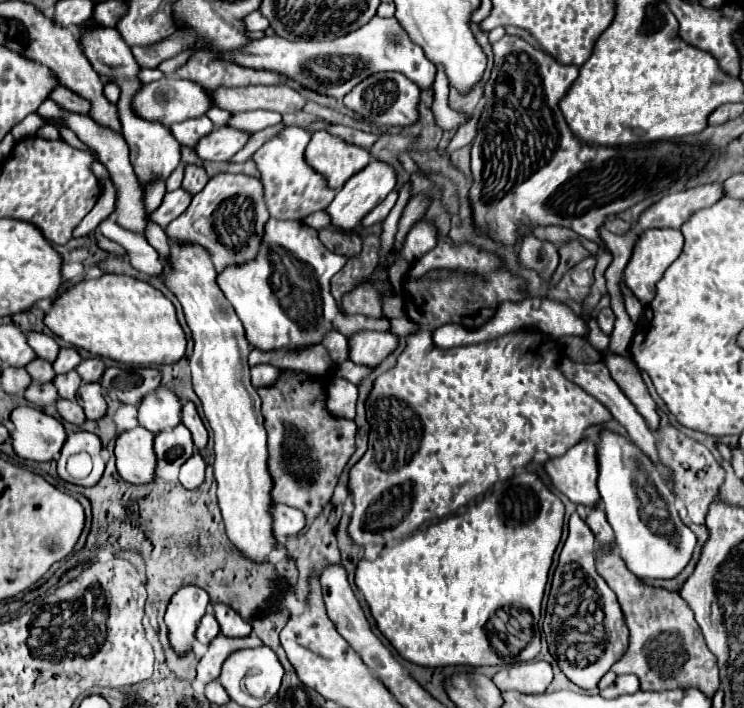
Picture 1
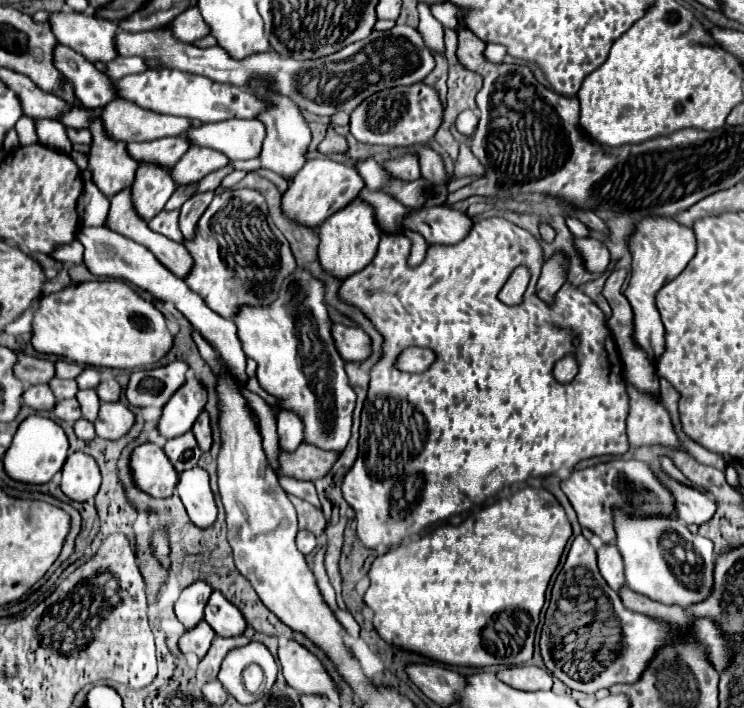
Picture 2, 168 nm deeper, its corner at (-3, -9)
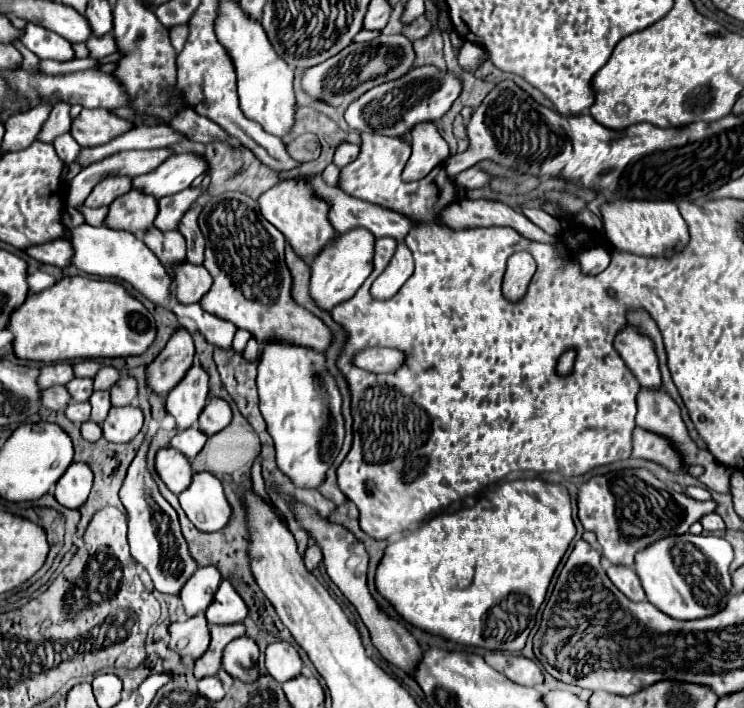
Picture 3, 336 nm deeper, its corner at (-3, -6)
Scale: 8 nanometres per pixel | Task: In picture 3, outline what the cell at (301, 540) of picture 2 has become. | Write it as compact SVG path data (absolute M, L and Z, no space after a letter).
M308 545L308 549L306 549L306 553L304 553L304 563L306 563L306 567L310 569L310 571L314 571L316 567L318 567L318 563L322 561L322 555L320 555L320 549L316 549L316 545Z

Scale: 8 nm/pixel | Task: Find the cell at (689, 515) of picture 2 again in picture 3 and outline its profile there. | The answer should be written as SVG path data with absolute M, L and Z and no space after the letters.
M716 513L704 515L704 517L700 519L700 523L702 523L704 531L718 531L718 529L724 529L724 521L722 521L722 517L716 515Z

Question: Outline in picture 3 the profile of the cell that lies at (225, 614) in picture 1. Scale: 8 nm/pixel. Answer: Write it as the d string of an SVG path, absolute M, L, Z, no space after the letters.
M222 581L214 601L210 603L206 611L206 619L216 625L232 625L232 623L242 623L248 615L248 609L240 595L234 591L234 587L228 581Z

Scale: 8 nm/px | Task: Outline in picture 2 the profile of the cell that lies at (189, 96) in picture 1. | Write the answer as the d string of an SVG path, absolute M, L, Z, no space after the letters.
M112 100L102 108L100 122L112 140L120 142L150 142L164 136L178 136L190 128L188 118L144 112L126 100Z

